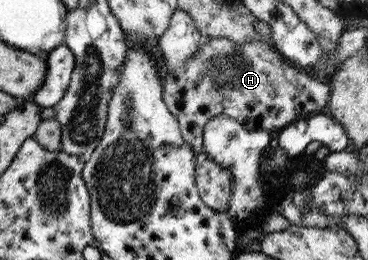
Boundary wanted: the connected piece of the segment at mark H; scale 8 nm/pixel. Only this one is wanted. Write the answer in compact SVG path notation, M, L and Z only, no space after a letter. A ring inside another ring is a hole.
M227 37L209 38L182 67L164 72L163 78L164 103L178 120L181 134L198 157L196 185L200 199L218 212L227 212L230 208L233 177L216 161L210 161L202 149L204 126L213 117L226 116L240 123L244 129L277 132L280 127L322 113L331 99L330 94L331 86L310 79L308 74L302 73L300 67L283 58L265 39L236 43Z

